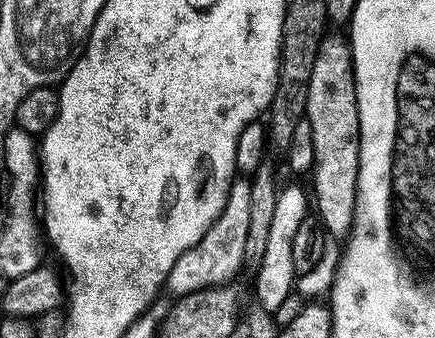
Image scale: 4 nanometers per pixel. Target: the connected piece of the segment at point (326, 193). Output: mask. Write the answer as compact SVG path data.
M324 36L319 45L312 77L307 81L305 120L313 131L313 205L319 208L322 226L328 229L326 232L332 238L343 239L355 221L359 182L359 104L355 90L355 63L351 60L351 46L346 36Z

